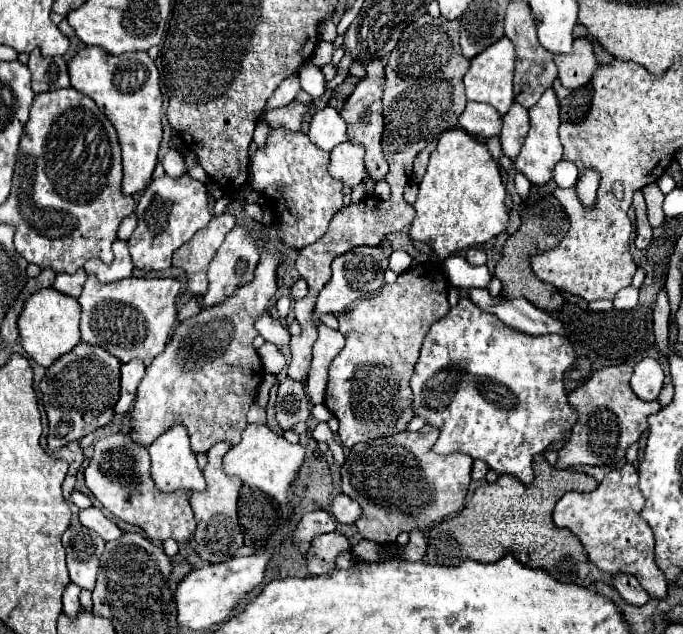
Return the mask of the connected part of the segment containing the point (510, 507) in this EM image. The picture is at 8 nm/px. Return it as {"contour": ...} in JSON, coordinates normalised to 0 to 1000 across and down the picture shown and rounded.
{"contour":[[[783,718],[780,743],[783,756],[775,765],[754,752],[734,749],[725,762],[701,768],[669,815],[634,828],[625,847],[625,885],[646,891],[666,891],[681,882],[722,888],[748,872],[766,891],[798,897],[824,920],[862,926],[865,920],[886,916],[889,923],[898,923],[898,913],[889,904],[880,904],[862,888],[854,860],[845,856],[845,847],[830,841],[830,834],[807,828],[810,800],[824,778],[868,774],[877,762],[865,749],[845,746],[839,740],[813,740],[795,718]]]}

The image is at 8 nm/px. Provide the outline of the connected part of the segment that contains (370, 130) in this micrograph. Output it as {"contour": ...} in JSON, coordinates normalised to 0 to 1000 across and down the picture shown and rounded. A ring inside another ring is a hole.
{"contour":[[[546,93],[546,96],[531,99],[531,109],[537,118],[531,125],[526,125],[517,147],[508,153],[505,169],[499,175],[499,185],[508,194],[508,219],[534,232],[534,270],[537,270],[540,282],[546,289],[552,289],[552,285],[561,285],[567,270],[570,270],[567,251],[558,238],[558,216],[561,216],[561,162],[558,162],[558,153],[561,153],[561,134],[564,134],[564,106],[555,93]]]}

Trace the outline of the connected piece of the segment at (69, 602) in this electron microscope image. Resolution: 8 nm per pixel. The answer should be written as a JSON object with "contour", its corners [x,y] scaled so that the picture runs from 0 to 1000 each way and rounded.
{"contour":[[[101,920],[95,926],[95,935],[92,935],[92,967],[101,970],[101,973],[110,973],[116,967],[116,961],[119,961],[119,954],[116,954],[116,932],[119,932],[119,926],[107,923],[107,920]]]}

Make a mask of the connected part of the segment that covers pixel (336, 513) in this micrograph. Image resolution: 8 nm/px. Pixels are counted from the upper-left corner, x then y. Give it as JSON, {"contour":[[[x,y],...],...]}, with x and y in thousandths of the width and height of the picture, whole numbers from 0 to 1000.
{"contour":[[[493,778],[485,790],[482,809],[496,822],[496,825],[520,825],[529,812],[529,800],[523,797],[523,790],[517,790],[514,784],[508,784],[505,778]]]}

